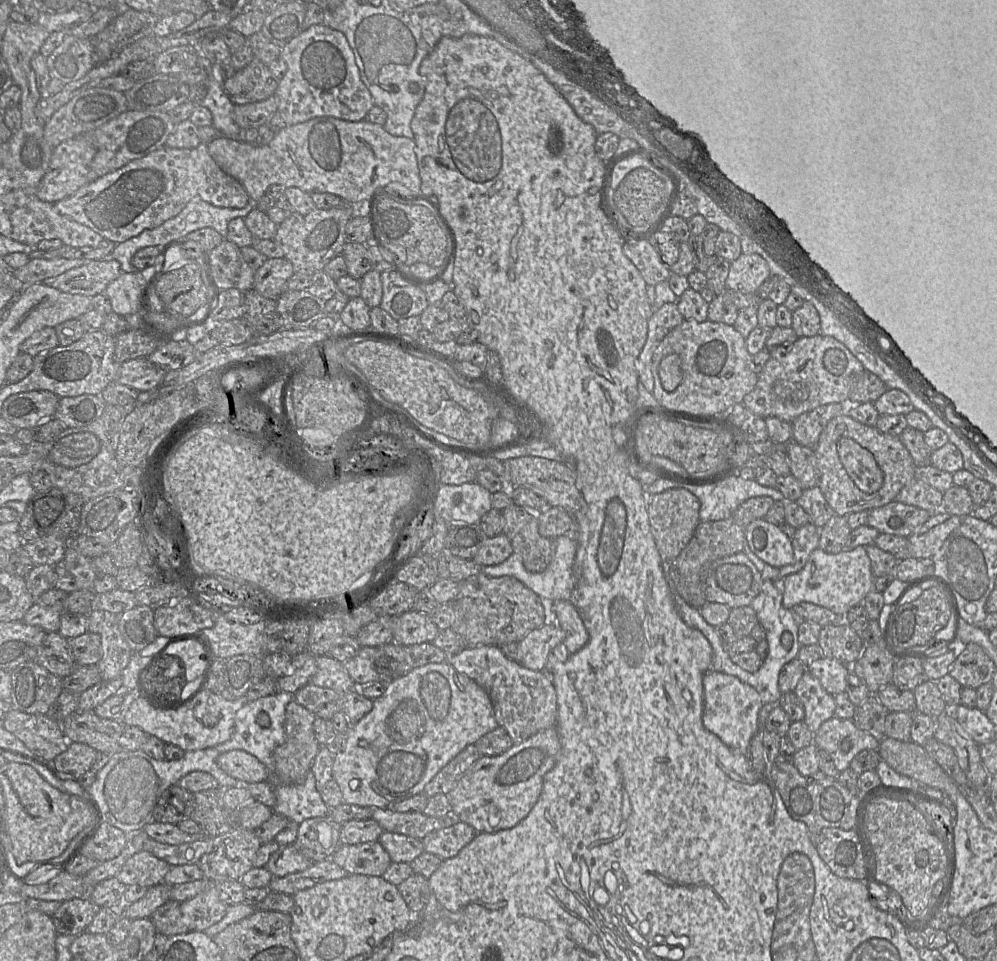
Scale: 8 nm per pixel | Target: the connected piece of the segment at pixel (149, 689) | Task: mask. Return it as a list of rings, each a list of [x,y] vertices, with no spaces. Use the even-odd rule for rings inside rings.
[[[165,654],[143,673],[142,696],[155,707],[170,709],[179,703],[187,682],[184,661],[175,655]]]

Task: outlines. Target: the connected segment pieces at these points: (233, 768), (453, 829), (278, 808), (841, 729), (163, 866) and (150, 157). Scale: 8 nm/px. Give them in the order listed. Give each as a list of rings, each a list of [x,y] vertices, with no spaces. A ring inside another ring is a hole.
[[[242,750],[221,753],[217,758],[217,764],[226,774],[245,783],[258,783],[269,779],[266,766]]]
[[[459,821],[449,823],[439,830],[433,831],[422,838],[425,852],[437,855],[442,860],[456,856],[476,836],[470,825]]]
[[[310,769],[303,783],[274,785],[276,803],[273,813],[282,815],[290,822],[302,823],[306,819],[327,816],[329,807],[316,789],[315,776]]]
[[[832,717],[825,721],[814,734],[813,744],[818,750],[825,751],[832,759],[839,772],[850,766],[852,759],[862,750],[878,750],[879,742],[868,732],[858,728],[852,719]]]
[[[147,851],[132,855],[122,866],[116,878],[126,886],[140,885],[146,888],[163,883],[171,866]]]
[[[200,142],[192,149],[169,148],[164,145],[142,158],[95,179],[54,205],[61,215],[89,227],[104,239],[118,244],[139,235],[144,230],[159,227],[178,215],[195,197],[200,197],[217,207],[232,209],[244,208],[249,203],[249,196],[242,184],[216,164],[204,142]]]

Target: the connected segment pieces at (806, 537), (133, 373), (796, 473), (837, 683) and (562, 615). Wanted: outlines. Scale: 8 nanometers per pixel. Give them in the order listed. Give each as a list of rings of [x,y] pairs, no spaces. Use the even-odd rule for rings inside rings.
[[[808,523],[796,529],[792,538],[794,562],[779,568],[781,579],[799,572],[805,566],[812,551],[818,548],[819,529],[813,523]]]
[[[141,357],[119,365],[116,382],[145,392],[159,385],[166,373],[167,370],[153,364],[147,357]]]
[[[794,441],[786,445],[786,455],[790,474],[803,490],[817,486],[816,458],[813,448],[802,446]]]
[[[822,657],[809,665],[807,670],[819,680],[828,693],[835,696],[846,690],[851,666],[835,659]]]
[[[556,600],[548,603],[548,607],[549,621],[555,621],[565,632],[563,643],[570,655],[583,648],[589,641],[589,634],[573,603],[571,601]]]

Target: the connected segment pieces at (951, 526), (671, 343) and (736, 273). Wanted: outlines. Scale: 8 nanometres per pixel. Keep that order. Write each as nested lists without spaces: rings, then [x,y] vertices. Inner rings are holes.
[[[940,510],[932,513],[922,526],[907,537],[909,557],[932,558],[950,534],[960,526],[962,518]]]
[[[685,320],[673,328],[660,342],[653,353],[652,366],[654,378],[653,396],[659,403],[660,409],[677,412],[686,411],[693,414],[726,414],[735,405],[742,404],[746,394],[751,392],[758,380],[758,374],[754,370],[753,356],[746,348],[746,338],[744,338],[733,325],[724,323],[697,322],[696,320]],[[669,354],[678,354],[681,359],[682,381],[678,387],[667,392],[663,389],[658,368],[661,360]]]
[[[742,253],[730,263],[726,289],[754,294],[770,276],[769,266],[760,255]]]

